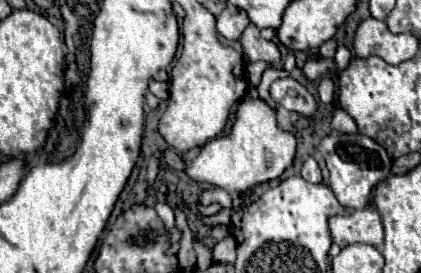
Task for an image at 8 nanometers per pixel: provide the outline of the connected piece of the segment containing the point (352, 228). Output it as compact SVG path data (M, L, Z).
M363 208L355 210L347 216L331 216L329 218L329 230L333 236L333 242L341 248L349 244L371 244L375 248L381 248L383 244L383 224L377 210Z

